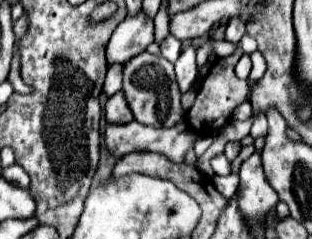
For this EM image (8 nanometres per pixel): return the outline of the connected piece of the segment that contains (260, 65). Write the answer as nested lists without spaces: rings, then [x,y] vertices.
[[[258,51],[252,53],[250,57],[252,57],[252,65],[254,65],[254,67],[252,67],[252,73],[250,73],[250,77],[248,77],[248,85],[252,87],[252,85],[264,75],[264,71],[266,71],[266,61],[264,61],[264,57],[262,57]]]

